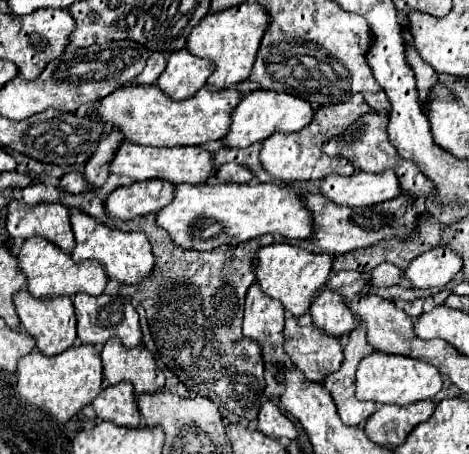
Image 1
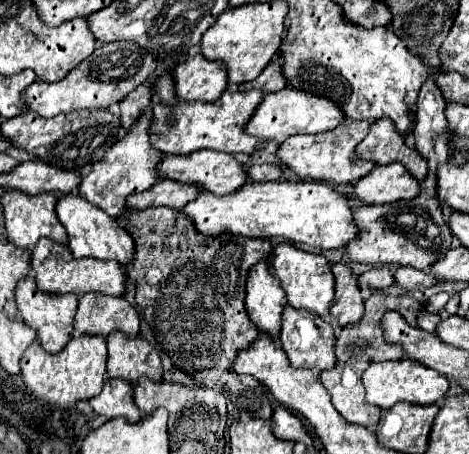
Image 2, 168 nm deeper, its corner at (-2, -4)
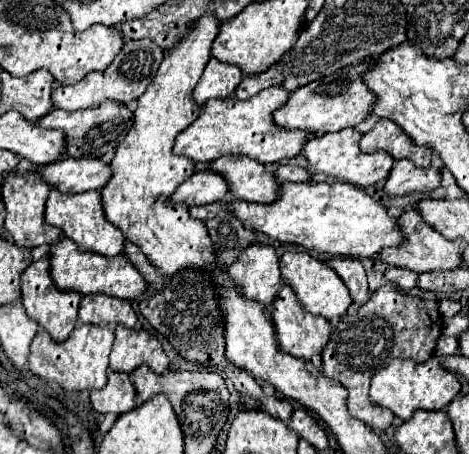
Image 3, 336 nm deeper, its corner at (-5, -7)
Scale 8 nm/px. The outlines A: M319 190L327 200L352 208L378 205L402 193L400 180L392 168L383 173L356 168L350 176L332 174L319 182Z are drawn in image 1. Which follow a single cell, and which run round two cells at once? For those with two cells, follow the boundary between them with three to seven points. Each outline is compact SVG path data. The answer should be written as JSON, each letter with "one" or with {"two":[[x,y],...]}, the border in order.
{"A":"one"}

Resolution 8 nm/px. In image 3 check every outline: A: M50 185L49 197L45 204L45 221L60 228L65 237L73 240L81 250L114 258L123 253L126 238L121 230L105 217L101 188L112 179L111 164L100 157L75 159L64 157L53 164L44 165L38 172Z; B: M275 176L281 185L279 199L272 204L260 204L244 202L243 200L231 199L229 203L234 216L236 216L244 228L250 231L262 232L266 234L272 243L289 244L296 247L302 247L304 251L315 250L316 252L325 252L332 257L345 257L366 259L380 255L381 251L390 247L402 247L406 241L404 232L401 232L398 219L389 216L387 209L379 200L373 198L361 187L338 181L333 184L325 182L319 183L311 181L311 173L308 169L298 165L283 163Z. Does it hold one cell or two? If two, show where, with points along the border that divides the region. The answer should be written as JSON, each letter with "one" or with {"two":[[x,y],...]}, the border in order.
{"A":{"two":[[50,187],[54,186],[68,193],[76,193],[88,189],[97,189],[99,191]]},"B":{"two":[[310,181],[287,181],[282,185]]}}

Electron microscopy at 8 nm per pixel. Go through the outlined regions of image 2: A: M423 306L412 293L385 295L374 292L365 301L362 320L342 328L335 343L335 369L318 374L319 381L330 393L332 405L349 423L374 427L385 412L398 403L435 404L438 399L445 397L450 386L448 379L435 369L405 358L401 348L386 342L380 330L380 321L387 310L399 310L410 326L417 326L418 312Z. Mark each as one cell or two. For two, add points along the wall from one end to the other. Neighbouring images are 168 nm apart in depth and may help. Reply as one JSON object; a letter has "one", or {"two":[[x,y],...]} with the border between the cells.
{"A":{"two":[[404,358],[373,362],[361,376],[364,398],[384,412]]}}

